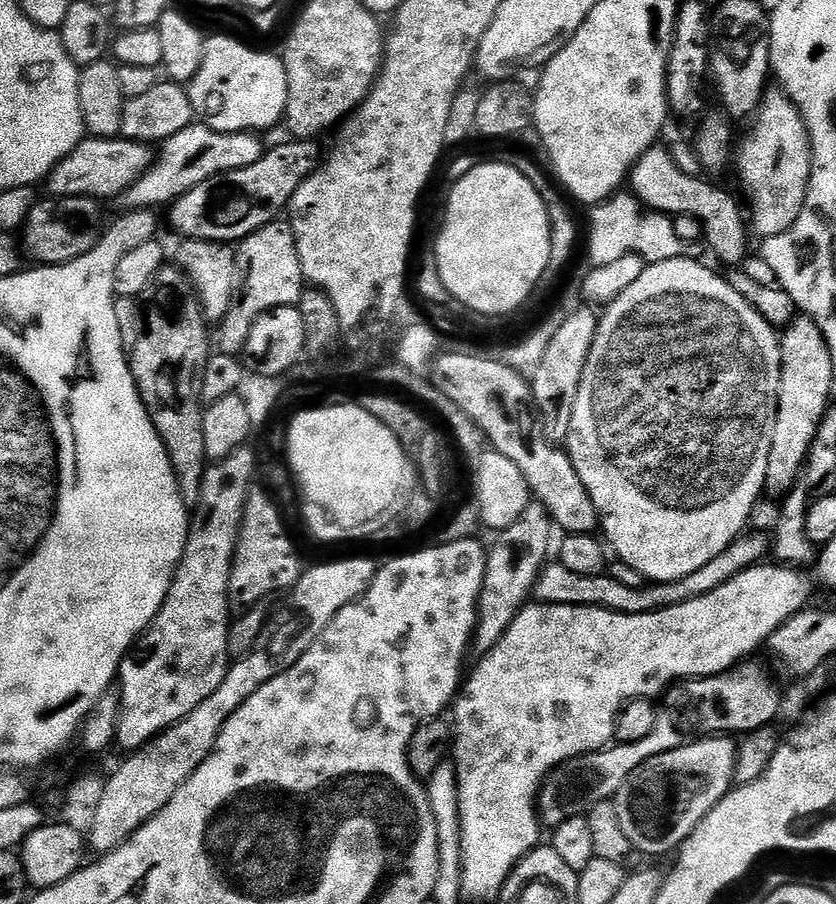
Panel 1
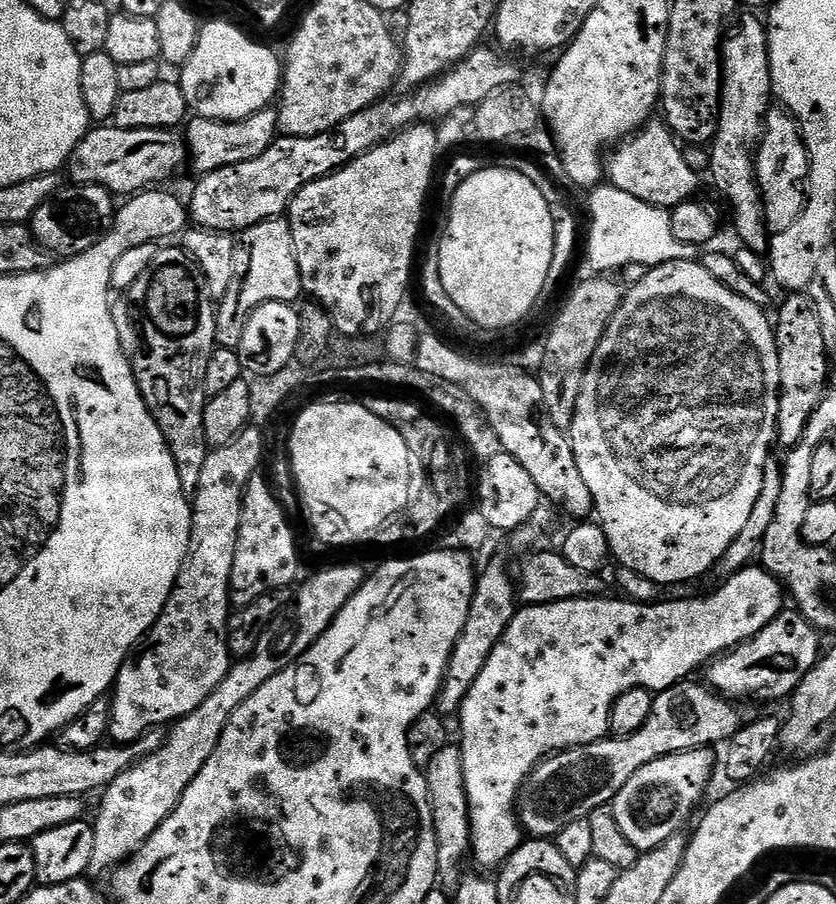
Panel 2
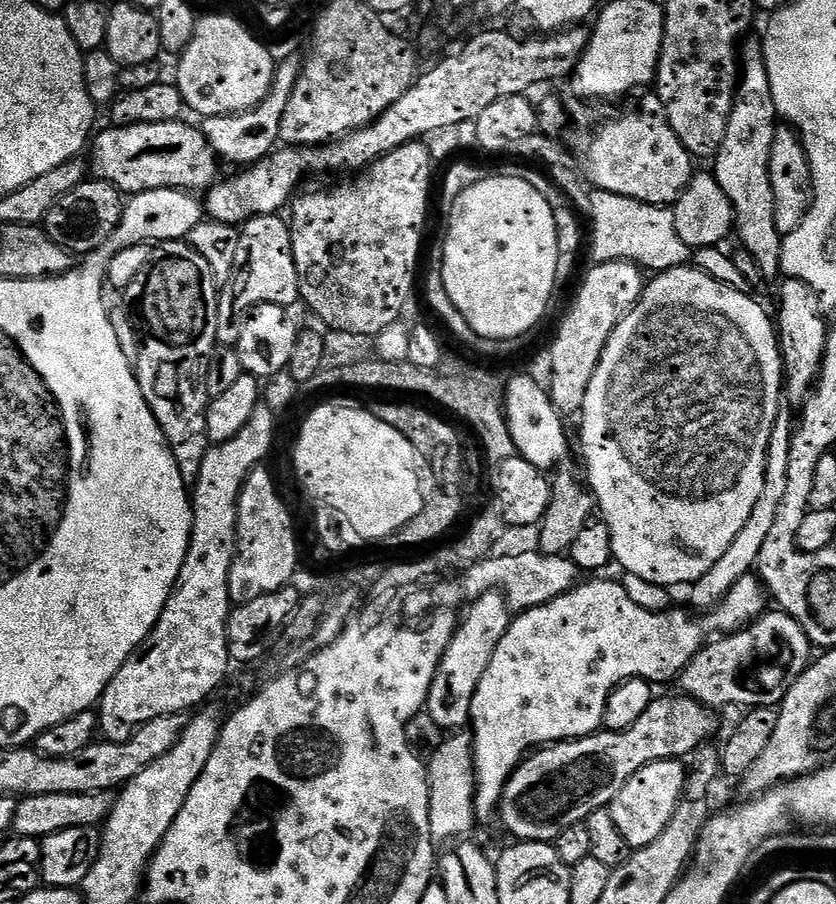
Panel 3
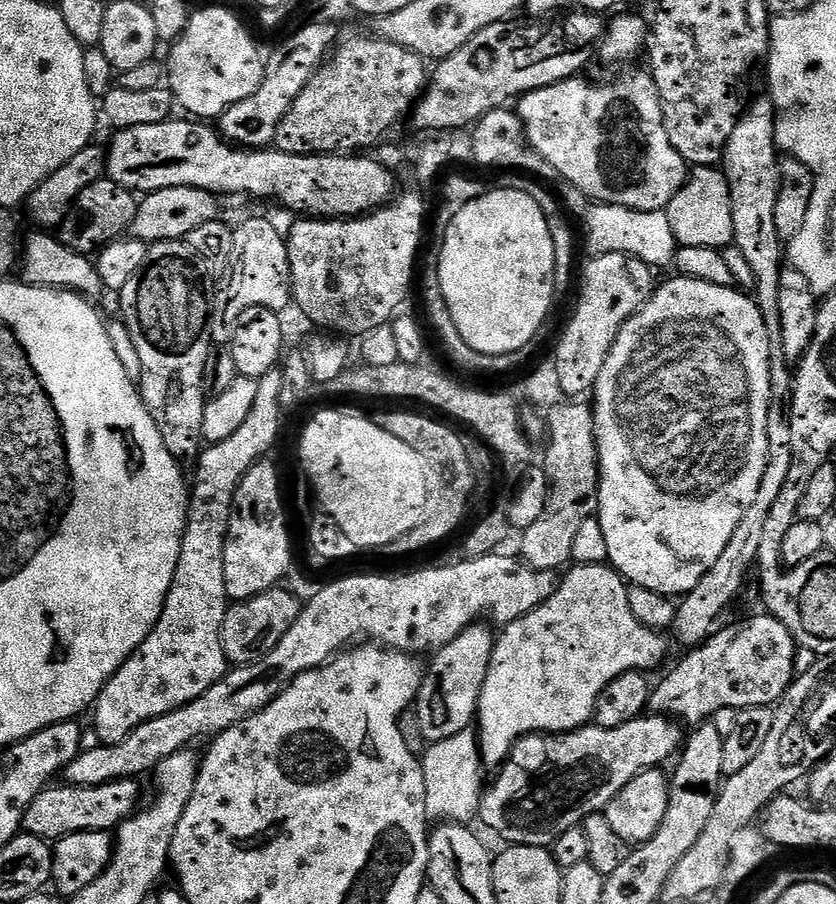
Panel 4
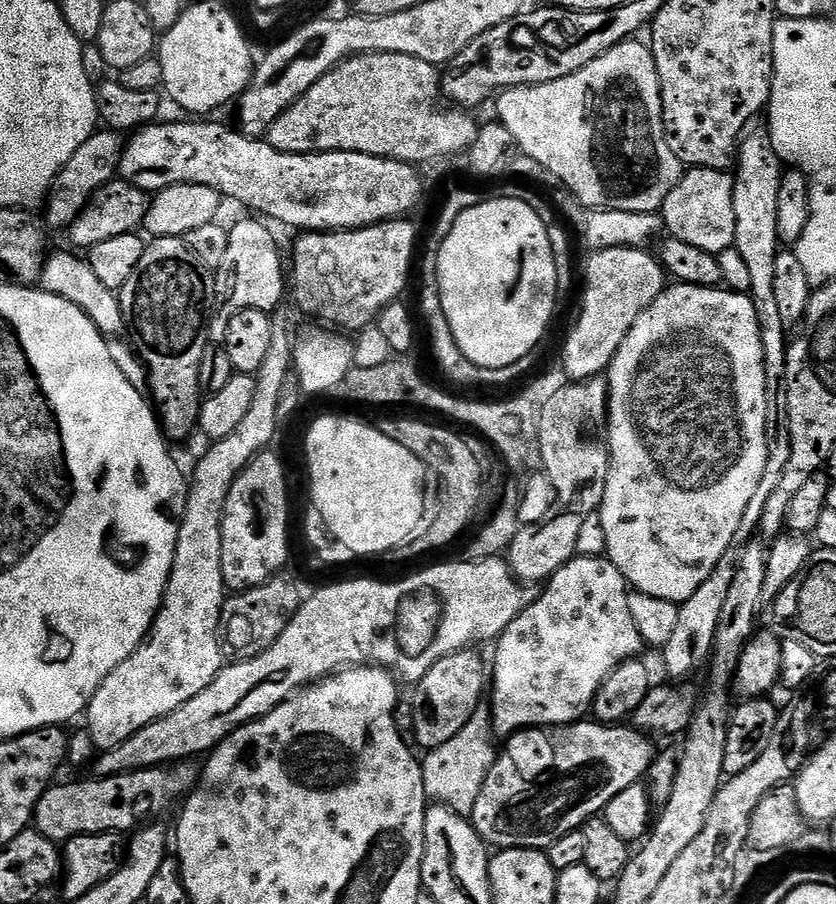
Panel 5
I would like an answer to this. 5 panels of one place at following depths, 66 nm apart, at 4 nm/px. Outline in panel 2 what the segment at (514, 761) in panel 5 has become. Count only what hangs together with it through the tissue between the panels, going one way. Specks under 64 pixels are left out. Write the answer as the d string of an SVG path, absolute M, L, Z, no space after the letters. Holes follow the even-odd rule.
M696 678L680 680L674 686L655 693L652 697L650 718L646 718L646 726L629 736L605 738L577 748L568 748L557 752L540 761L535 770L529 774L516 798L515 810L523 831L532 838L554 838L570 822L578 822L587 818L591 812L611 805L612 799L646 766L646 762L654 762L663 756L678 754L695 748L712 748L716 744L723 745L731 740L734 734L746 723L746 716L740 713L741 705L737 701L721 696L715 688L709 688L707 683L696 681Z

